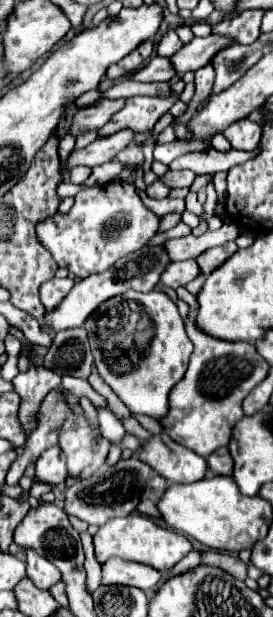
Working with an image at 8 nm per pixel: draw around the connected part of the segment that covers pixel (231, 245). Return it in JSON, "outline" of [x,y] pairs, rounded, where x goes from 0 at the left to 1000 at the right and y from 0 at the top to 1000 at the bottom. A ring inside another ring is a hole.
{"outline":[[[832,391],[832,397],[802,397],[788,404],[758,404],[758,410],[736,410],[714,423],[729,429],[729,436],[766,446],[780,436],[795,436],[817,423],[832,423],[875,400],[861,397],[861,391]]]}

